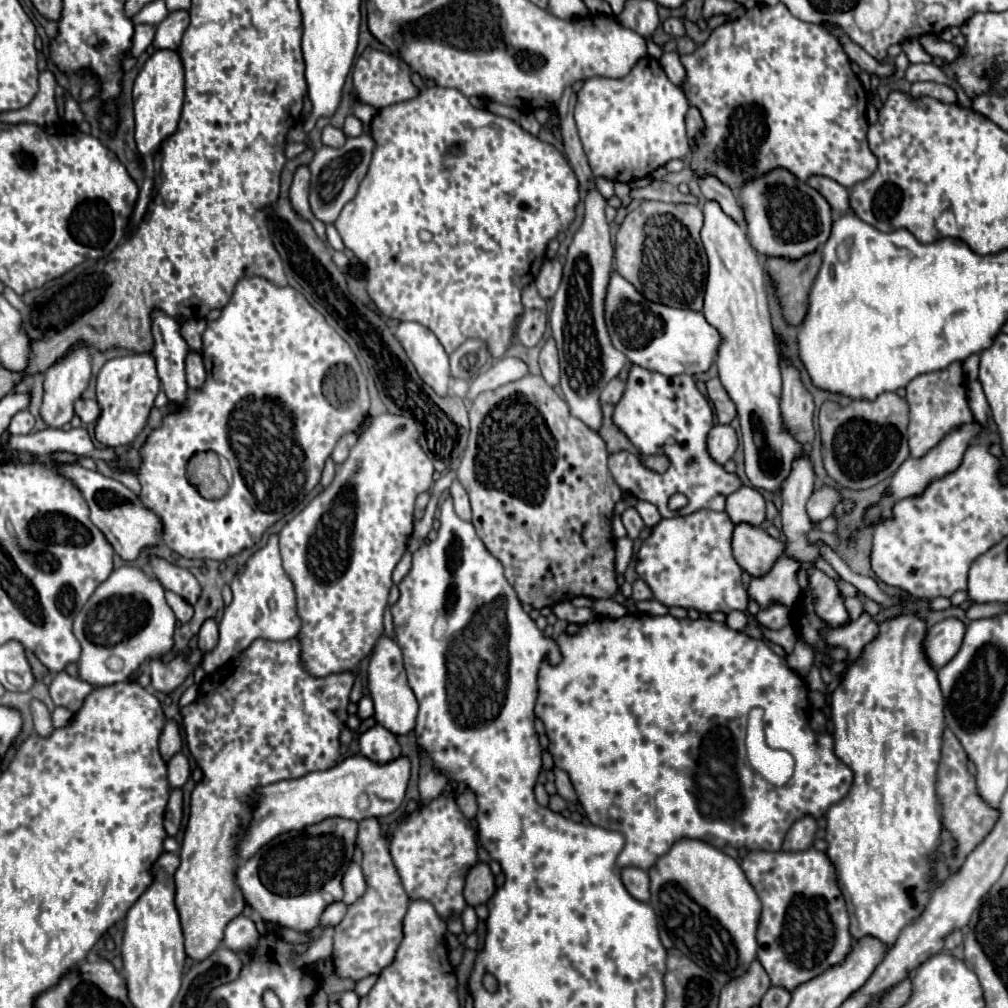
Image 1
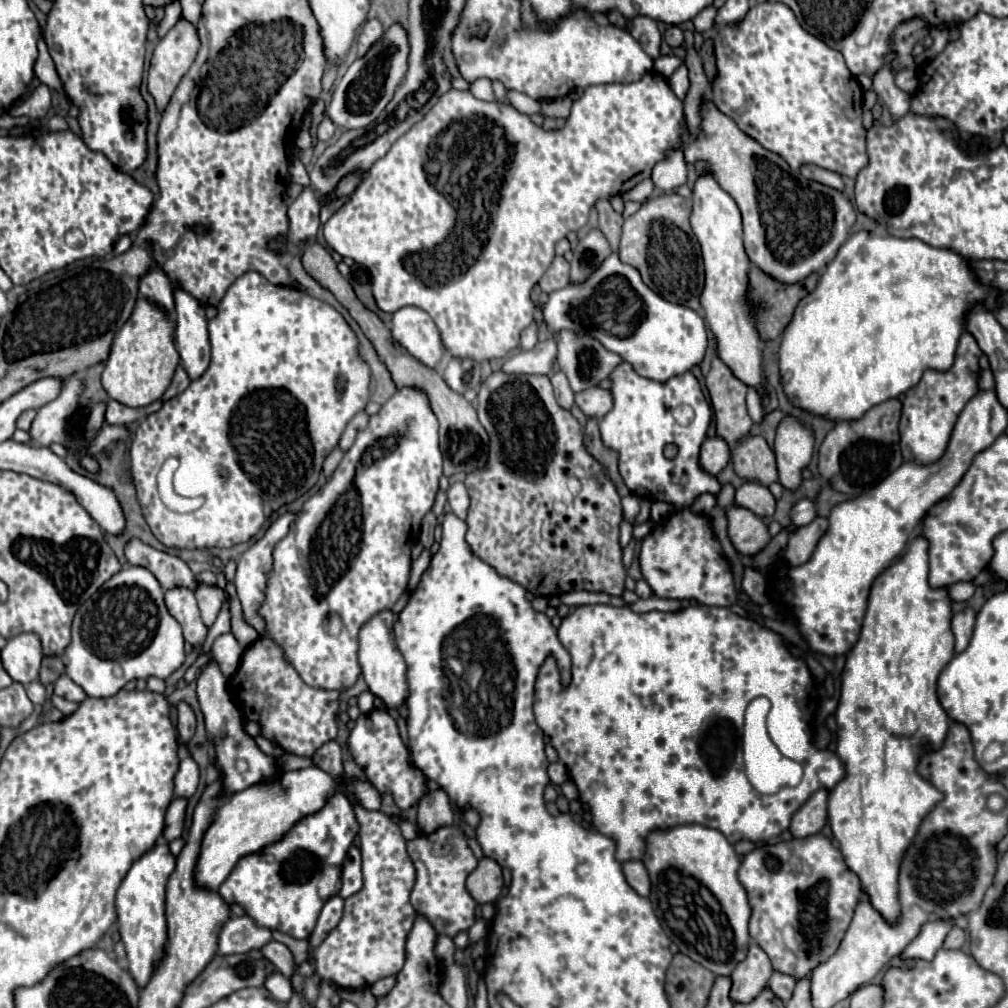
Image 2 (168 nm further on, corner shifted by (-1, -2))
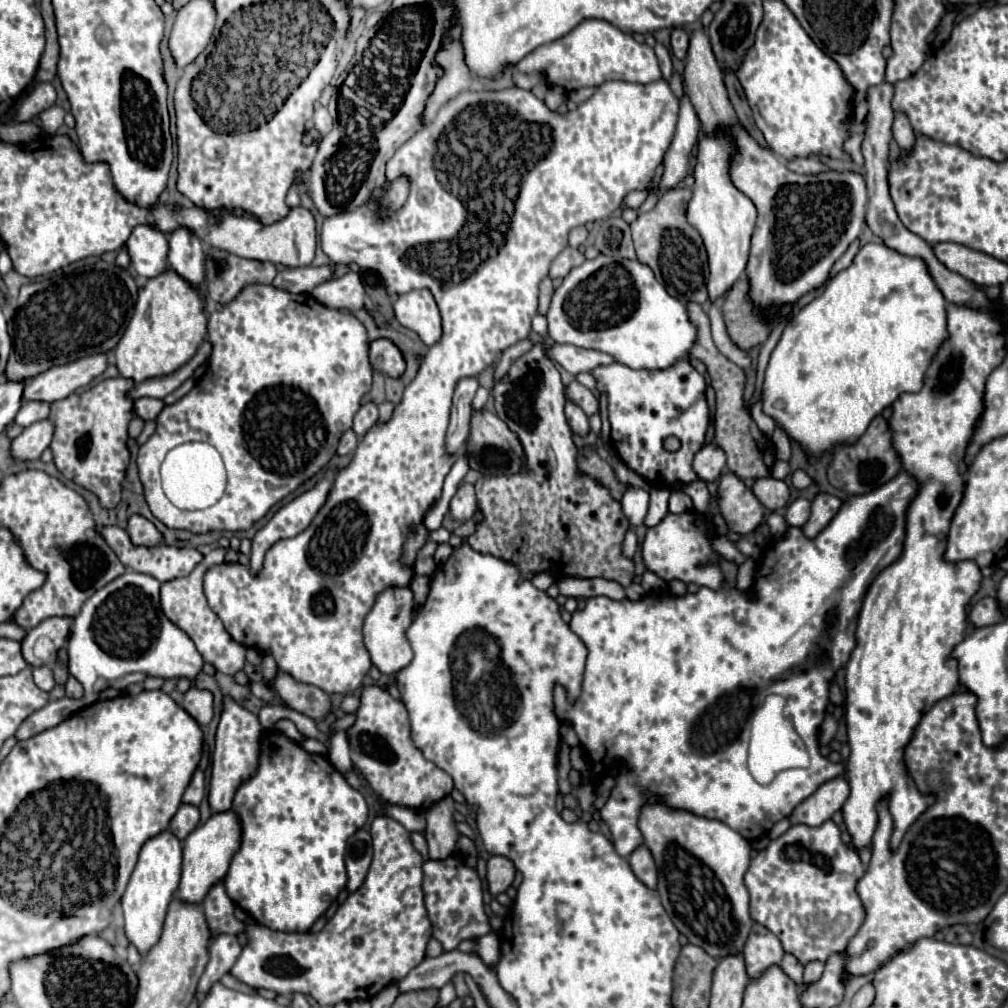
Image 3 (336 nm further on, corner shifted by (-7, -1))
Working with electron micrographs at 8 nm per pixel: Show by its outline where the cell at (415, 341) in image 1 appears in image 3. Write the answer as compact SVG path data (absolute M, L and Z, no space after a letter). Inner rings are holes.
M429 289L409 291L393 301L397 321L419 333L421 341L431 347L441 339L441 317Z

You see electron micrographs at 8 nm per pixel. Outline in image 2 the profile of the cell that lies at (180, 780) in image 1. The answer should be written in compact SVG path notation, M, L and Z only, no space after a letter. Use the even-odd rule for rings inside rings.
M183 758L175 774L175 796L191 798L199 784L199 767L193 758Z

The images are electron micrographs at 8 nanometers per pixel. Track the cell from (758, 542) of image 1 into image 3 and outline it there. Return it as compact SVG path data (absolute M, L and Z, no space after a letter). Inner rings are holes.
M725 471L719 479L717 503L729 529L741 535L753 533L765 519L765 509L751 489L731 471Z

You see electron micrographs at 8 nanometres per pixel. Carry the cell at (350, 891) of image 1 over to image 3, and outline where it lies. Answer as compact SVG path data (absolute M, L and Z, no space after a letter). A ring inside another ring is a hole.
M365 829L355 831L347 841L345 865L347 865L347 889L355 891L365 881L367 869L371 865L371 835Z

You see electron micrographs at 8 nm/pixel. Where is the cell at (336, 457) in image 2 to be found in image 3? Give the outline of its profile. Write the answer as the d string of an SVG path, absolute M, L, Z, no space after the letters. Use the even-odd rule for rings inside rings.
M349 429L349 431L345 431L345 433L343 433L343 437L341 437L337 453L339 453L339 455L353 453L353 451L355 451L355 447L357 447L357 435L355 435L355 431L353 431L353 429Z

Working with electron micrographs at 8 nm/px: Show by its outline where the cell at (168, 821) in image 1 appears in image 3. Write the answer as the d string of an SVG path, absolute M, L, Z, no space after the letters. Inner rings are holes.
M183 803L183 805L179 807L179 811L175 813L175 817L171 819L169 831L171 831L177 839L183 841L183 839L197 827L197 823L199 823L199 809L197 809L195 805Z

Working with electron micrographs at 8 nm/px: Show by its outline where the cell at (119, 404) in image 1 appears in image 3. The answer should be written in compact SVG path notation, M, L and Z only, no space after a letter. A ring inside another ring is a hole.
M173 269L141 283L133 317L115 349L117 369L137 383L177 371L185 365L207 337L207 295L193 287Z

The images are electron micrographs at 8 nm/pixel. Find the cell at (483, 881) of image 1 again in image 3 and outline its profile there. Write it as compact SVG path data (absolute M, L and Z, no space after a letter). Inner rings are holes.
M491 857L487 861L487 881L489 881L489 891L493 895L507 891L513 879L515 879L515 865L507 857Z

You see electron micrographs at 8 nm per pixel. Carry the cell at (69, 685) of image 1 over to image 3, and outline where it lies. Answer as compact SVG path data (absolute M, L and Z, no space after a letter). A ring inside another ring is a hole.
M69 677L67 685L65 685L65 691L67 691L67 697L71 697L71 699L81 699L83 693L85 693L83 685L75 677Z

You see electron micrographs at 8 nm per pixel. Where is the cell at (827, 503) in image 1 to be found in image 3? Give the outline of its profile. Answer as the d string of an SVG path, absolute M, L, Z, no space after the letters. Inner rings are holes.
M795 499L795 501L787 507L783 519L785 519L785 523L791 525L791 527L803 527L803 525L807 523L807 517L809 517L809 515L811 515L811 503L809 503L807 499Z

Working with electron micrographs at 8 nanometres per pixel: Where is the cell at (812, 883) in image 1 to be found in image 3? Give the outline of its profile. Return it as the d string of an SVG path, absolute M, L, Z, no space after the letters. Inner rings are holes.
M831 819L819 827L791 825L789 831L785 831L781 837L771 841L769 847L757 853L757 857L751 861L749 871L745 873L745 885L751 895L751 917L753 921L765 925L771 933L775 933L781 939L783 949L795 955L801 963L809 963L815 959L827 961L831 953L845 951L849 939L857 933L865 919L863 903L855 891L855 885L863 877L863 873L865 869L859 855L841 841L841 831ZM809 917L815 917L823 925L823 933L819 937L807 935L805 929Z

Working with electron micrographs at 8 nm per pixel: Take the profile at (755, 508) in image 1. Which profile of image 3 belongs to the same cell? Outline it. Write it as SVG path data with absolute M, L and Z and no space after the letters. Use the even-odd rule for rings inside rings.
M763 477L753 485L755 497L767 511L781 511L789 501L789 487L785 481L775 477Z

